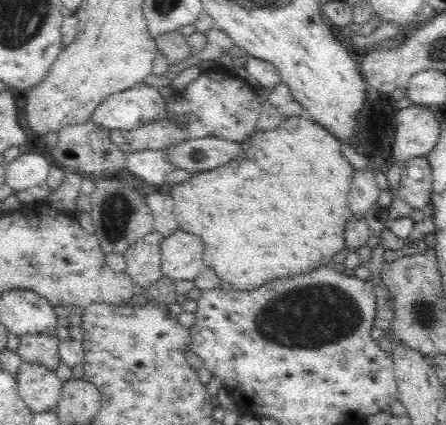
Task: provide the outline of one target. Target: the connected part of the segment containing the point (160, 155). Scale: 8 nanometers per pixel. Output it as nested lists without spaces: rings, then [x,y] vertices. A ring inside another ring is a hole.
[[[147,150],[129,152],[125,159],[125,168],[150,185],[158,186],[167,181],[167,173],[175,165],[167,162],[165,150]]]

